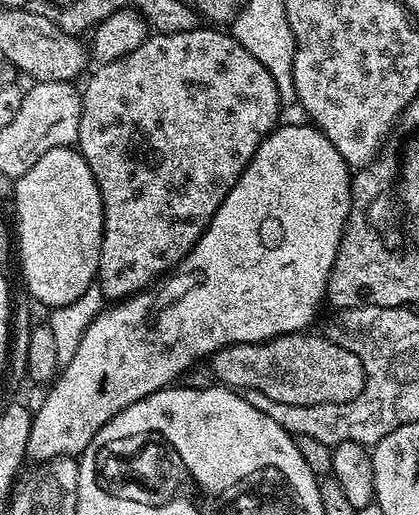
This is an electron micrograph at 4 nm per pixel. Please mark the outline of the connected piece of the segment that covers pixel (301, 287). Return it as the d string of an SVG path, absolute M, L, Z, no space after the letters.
M311 123L284 124L277 124L276 128L269 133L268 138L260 144L258 151L254 151L246 171L242 171L242 175L234 183L230 195L226 195L226 199L222 199L214 219L210 219L210 223L204 234L198 239L198 243L180 260L179 265L163 279L149 285L147 289L143 289L141 293L135 293L133 297L125 297L124 300L103 308L86 328L82 343L79 344L78 351L74 354L74 359L62 366L60 372L56 374L55 381L47 386L48 394L45 395L44 402L32 413L27 456L33 462L49 461L55 457L79 458L80 454L84 452L84 448L92 444L94 435L98 435L100 428L110 419L114 419L114 415L118 415L118 411L130 407L130 403L151 393L156 393L159 389L169 388L175 382L172 381L175 377L176 380L183 378L191 365L211 358L212 354L217 353L222 347L230 347L238 343L269 341L278 335L305 332L311 326L308 324L315 319L320 304L323 306L326 301L330 271L334 267L334 259L338 255L338 247L348 222L348 212L352 206L354 173L346 163L346 159L342 159L342 155L338 155L338 147L334 147L334 143L330 143L330 139L326 139L326 135L321 129L317 129Z

